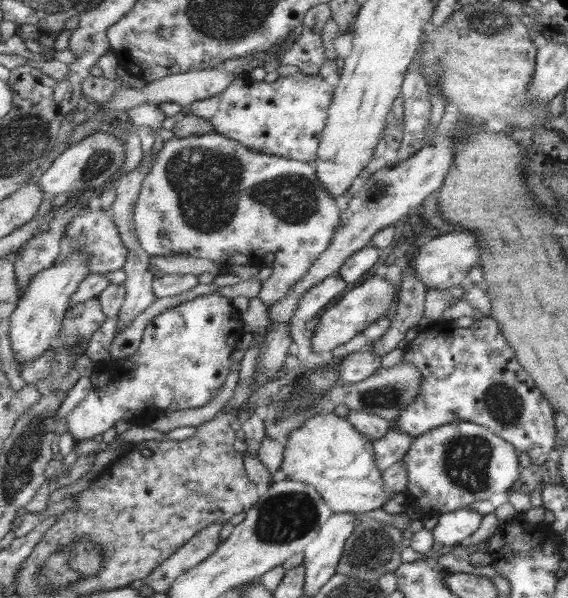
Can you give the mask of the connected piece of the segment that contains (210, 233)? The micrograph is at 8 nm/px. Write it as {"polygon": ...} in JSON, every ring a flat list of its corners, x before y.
{"polygon":[[217,131,206,133,206,135,192,136,186,138,172,137,163,143,163,147,157,153,158,161,154,163,152,171,146,175,144,185,142,185,141,194,135,205,134,221,137,237,141,241,142,247,149,253,151,257,160,257,160,255,174,255,182,253,192,257,202,257,202,259,210,259,219,266,224,265,253,265,258,259,266,253,274,253,274,262,272,263,273,273,264,281,259,299,268,307,274,306,276,302,286,298,286,294,290,294,290,290,294,290,294,286,306,277,310,268,314,266,314,262,318,261,326,250,333,245,334,235,337,228,341,226,340,207,334,195,330,195,330,191,326,191,326,185,322,183,318,177,317,169,314,164,303,162,302,160,288,159,286,156,270,155,266,152,254,150,246,144,240,143,238,140,229,136,219,134]]}

